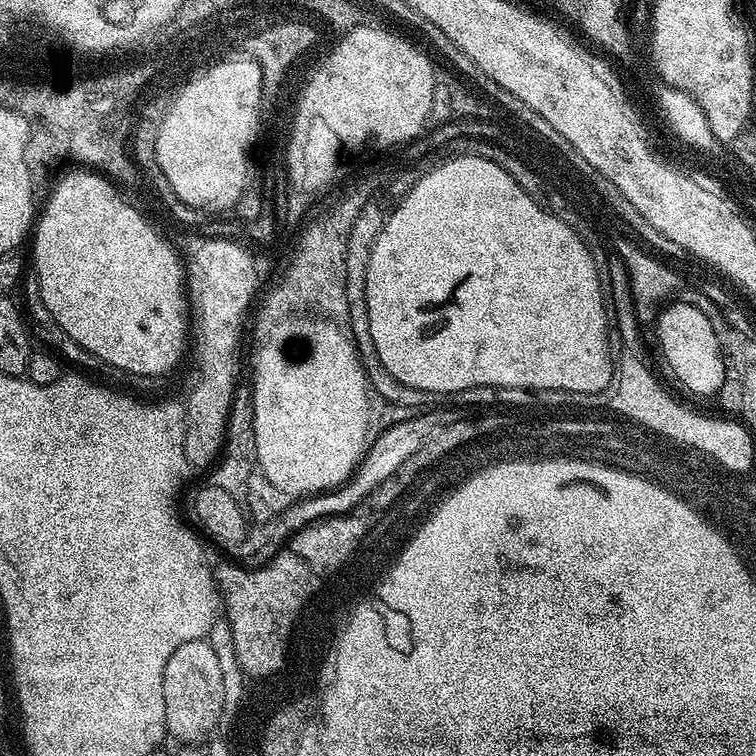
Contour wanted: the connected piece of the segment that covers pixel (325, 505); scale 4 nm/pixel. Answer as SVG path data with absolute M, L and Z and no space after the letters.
M426 410L425 418L423 419L407 420L408 424L398 422L396 425L390 426L373 442L363 460L355 468L355 472L349 476L347 483L343 483L340 487L333 488L331 491L308 495L304 499L296 501L284 512L281 512L279 516L273 517L272 528L265 528L264 525L261 525L249 535L246 540L248 544L240 552L241 558L245 561L241 561L248 566L266 564L291 541L293 534L298 530L310 526L316 520L324 520L328 516L343 516L352 511L376 487L381 486L382 482L386 481L386 478L390 478L396 470L401 468L404 463L414 461L416 458L413 455L413 451L416 451L416 448L423 446L428 438L432 438L445 424L453 421L453 413L448 412Z

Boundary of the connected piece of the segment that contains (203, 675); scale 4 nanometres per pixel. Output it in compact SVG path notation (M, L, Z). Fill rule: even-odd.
M186 642L176 645L175 652L167 659L166 668L163 670L163 701L166 702L165 728L172 728L174 734L186 740L202 738L208 728L214 724L221 702L221 674L217 667L216 656L204 644Z

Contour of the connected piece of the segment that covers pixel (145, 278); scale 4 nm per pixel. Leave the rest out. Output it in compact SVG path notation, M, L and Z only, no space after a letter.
M95 170L80 171L84 172L68 172L57 182L48 201L42 204L42 211L34 224L34 235L30 243L32 242L32 264L36 267L34 275L40 287L40 297L51 323L56 323L67 339L94 354L109 369L117 368L118 371L129 372L132 376L160 376L163 372L170 371L183 356L185 359L186 345L190 340L190 305L186 295L186 272L182 267L182 260L180 264L175 250L152 229L151 222L130 201L124 200L125 193L108 176Z

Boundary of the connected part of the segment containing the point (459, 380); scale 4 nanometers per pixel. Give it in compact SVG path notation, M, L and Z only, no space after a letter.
M453 155L452 160L445 164L440 164L437 168L432 168L417 184L413 183L410 187L410 194L394 210L394 223L390 224L388 232L380 240L378 252L372 256L372 264L366 270L366 287L369 288L369 299L366 306L369 308L370 337L374 342L374 347L378 352L381 366L383 366L396 382L407 388L417 388L420 392L439 392L445 394L458 391L463 384L481 384L485 380L494 380L497 384L538 384L538 382L548 382L548 384L578 384L578 394L595 394L594 392L605 391L609 387L606 378L609 376L608 362L604 360L604 320L598 319L598 298L596 296L596 279L590 278L590 265L588 256L582 255L581 239L578 233L570 226L566 225L554 213L549 212L545 205L534 198L528 196L526 190L519 186L500 166L482 157L468 157Z

